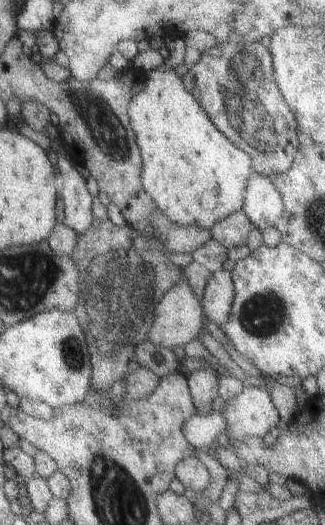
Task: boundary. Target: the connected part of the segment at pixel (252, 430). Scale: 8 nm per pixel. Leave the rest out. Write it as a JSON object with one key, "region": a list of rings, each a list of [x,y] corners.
{"region":[[[244,387],[234,398],[224,402],[224,409],[218,411],[226,421],[227,427],[224,433],[228,435],[230,447],[247,436],[262,438],[269,430],[277,426],[279,414],[272,404],[271,398],[264,387]]]}

